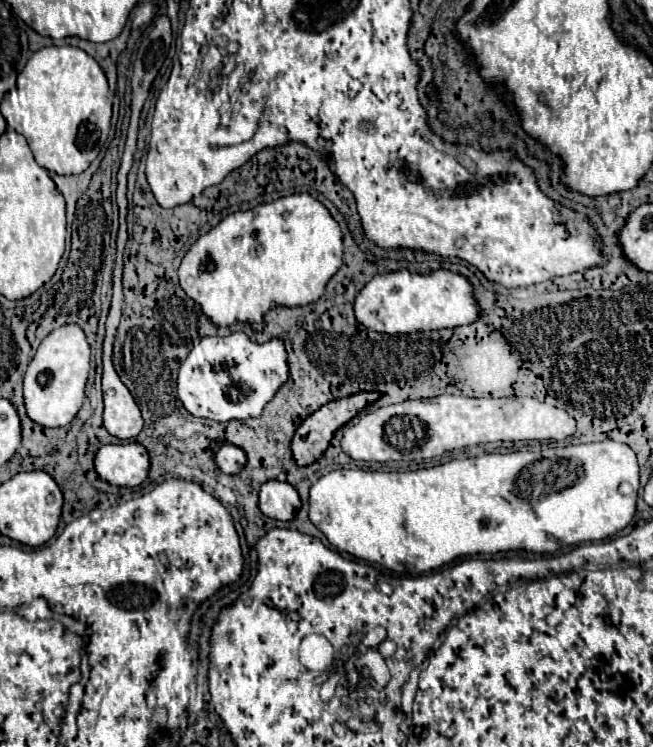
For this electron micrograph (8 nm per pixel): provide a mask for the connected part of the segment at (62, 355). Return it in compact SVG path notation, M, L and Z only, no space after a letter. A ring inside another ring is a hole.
M65 324L57 330L49 332L29 368L25 374L25 408L33 422L47 426L47 428L59 428L67 426L79 412L83 398L85 398L85 384L89 376L89 360L91 360L91 348L87 342L87 336L79 324Z

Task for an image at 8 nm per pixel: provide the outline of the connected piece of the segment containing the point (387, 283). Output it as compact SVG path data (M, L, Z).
M439 268L427 274L395 270L387 274L375 274L355 300L355 316L367 328L387 334L411 334L439 328L455 328L473 324L481 318L481 310L475 298L475 288L469 278Z

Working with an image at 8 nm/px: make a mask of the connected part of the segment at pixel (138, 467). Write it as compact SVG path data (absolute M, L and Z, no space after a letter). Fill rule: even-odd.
M139 442L107 444L95 456L95 470L113 486L139 486L149 472L149 454Z

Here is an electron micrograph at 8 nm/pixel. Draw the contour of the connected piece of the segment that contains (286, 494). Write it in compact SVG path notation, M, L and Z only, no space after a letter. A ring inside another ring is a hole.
M269 480L261 486L259 508L269 518L293 520L301 508L301 498L299 492L289 482Z

